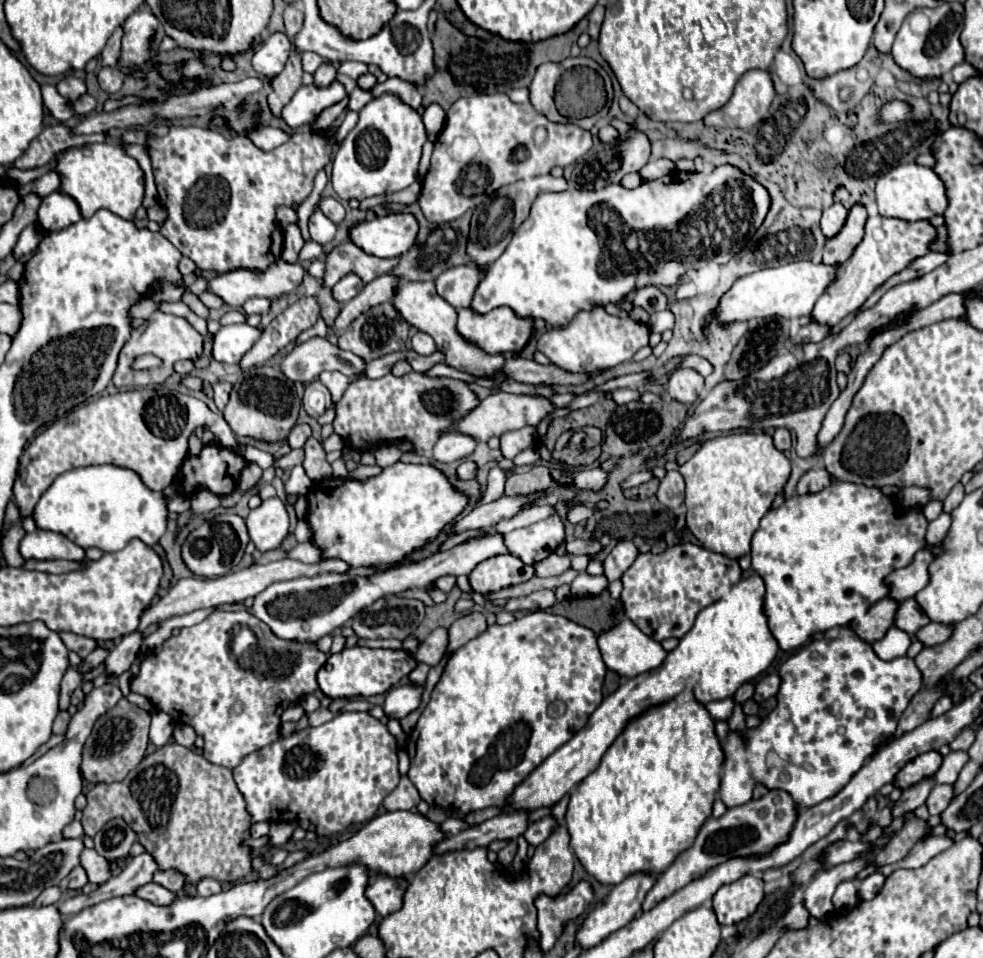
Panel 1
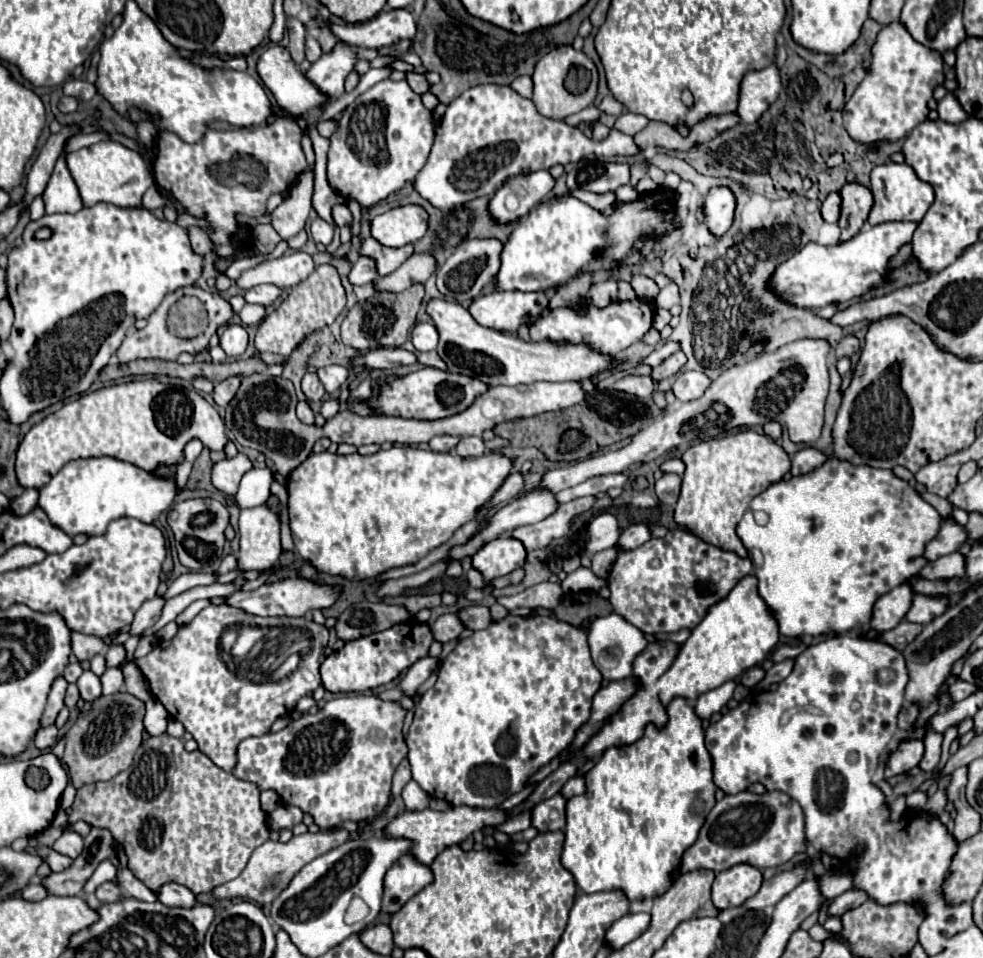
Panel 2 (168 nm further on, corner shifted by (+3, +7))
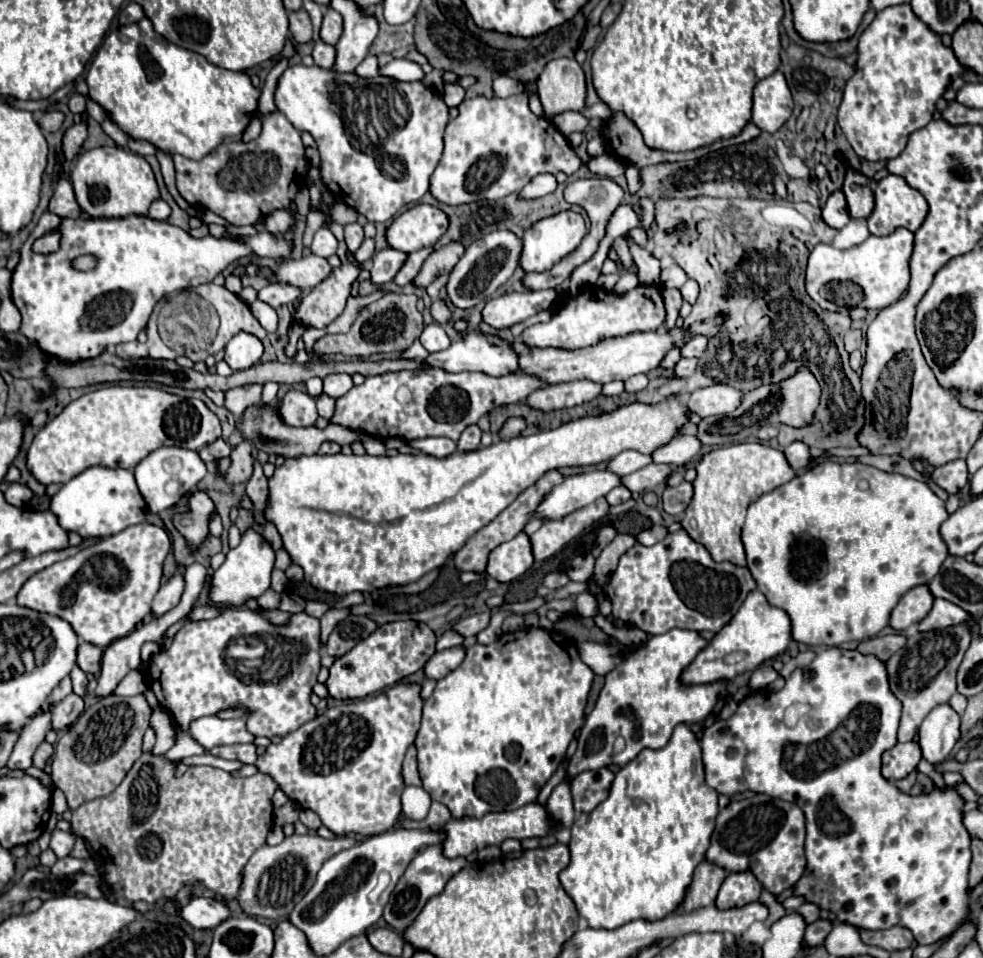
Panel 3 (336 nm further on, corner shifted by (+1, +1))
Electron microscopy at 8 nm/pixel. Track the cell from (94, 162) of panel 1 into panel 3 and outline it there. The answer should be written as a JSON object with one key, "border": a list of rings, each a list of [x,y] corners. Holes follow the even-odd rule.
{"border":[[[96,147],[82,153],[70,171],[76,201],[90,217],[128,217],[148,215],[152,201],[160,199],[152,167],[142,155],[120,147]]]}

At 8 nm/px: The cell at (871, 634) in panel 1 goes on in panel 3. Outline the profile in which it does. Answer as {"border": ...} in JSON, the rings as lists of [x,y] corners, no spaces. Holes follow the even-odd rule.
{"border":[[[928,585],[914,587],[912,591],[908,591],[904,595],[904,599],[900,599],[900,603],[896,605],[896,609],[892,611],[890,625],[894,629],[898,629],[898,631],[908,629],[910,625],[922,621],[930,613],[932,603],[934,603],[934,595],[928,589]]]}

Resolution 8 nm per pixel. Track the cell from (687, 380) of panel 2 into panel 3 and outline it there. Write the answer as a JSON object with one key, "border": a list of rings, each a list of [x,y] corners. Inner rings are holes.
{"border":[[[712,385],[692,391],[688,397],[688,407],[700,417],[712,417],[732,413],[740,405],[740,401],[742,393],[732,389],[730,385]]]}

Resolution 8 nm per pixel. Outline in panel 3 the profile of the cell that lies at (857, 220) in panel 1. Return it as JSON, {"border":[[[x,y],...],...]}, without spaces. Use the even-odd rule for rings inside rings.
{"border":[[[852,167],[846,169],[846,179],[842,187],[846,201],[848,201],[848,211],[852,217],[868,217],[874,207],[874,195],[870,189],[870,179]]]}

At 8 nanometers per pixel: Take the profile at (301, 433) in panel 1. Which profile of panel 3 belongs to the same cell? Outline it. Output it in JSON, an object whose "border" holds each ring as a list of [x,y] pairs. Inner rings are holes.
{"border":[[[290,389],[278,403],[278,417],[290,427],[310,427],[316,423],[316,399],[308,393]]]}

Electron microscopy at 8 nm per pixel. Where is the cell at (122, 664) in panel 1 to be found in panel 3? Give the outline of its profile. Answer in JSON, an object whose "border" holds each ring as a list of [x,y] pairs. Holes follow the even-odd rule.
{"border":[[[174,573],[174,577],[170,577],[154,597],[154,603],[152,603],[154,617],[160,617],[172,607],[176,607],[180,603],[182,591],[184,591],[184,577],[182,573]]]}

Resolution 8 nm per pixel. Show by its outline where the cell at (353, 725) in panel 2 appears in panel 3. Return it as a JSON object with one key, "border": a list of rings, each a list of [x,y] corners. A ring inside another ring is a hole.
{"border":[[[398,683],[380,695],[344,703],[344,709],[330,707],[278,745],[270,745],[256,767],[272,775],[290,801],[318,813],[322,825],[334,833],[352,831],[364,837],[384,833],[402,813],[402,761],[420,729],[424,705],[420,691],[418,683]]]}

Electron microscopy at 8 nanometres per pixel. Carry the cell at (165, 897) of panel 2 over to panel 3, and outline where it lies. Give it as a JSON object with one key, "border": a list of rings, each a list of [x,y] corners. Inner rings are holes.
{"border":[[[200,897],[200,899],[192,899],[192,903],[186,903],[180,909],[180,915],[194,929],[216,929],[222,921],[226,921],[232,915],[232,911],[224,903]]]}

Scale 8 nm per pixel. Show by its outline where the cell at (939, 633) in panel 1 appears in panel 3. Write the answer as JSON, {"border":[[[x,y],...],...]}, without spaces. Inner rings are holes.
{"border":[[[884,635],[884,637],[874,637],[868,641],[862,641],[858,645],[858,651],[864,655],[874,655],[880,661],[886,661],[892,653],[900,651],[900,647],[904,647],[906,637],[900,635]]]}

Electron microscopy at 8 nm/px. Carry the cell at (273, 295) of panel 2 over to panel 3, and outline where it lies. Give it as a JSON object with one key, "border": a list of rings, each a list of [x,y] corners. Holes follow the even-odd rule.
{"border":[[[274,281],[274,283],[270,283],[270,285],[266,285],[266,287],[262,287],[258,291],[258,299],[268,303],[274,309],[278,309],[284,303],[292,303],[292,301],[300,299],[300,295],[302,295],[300,287],[294,287],[294,285],[288,285],[288,283],[280,283],[280,281]]]}

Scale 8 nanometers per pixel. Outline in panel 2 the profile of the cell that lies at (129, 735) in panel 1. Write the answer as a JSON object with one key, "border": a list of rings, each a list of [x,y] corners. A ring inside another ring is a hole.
{"border":[[[124,691],[104,695],[92,703],[90,711],[80,713],[76,723],[68,729],[66,751],[62,755],[72,785],[78,789],[88,783],[108,781],[114,775],[128,769],[134,753],[142,745],[144,735],[142,719],[144,719],[144,703]]]}

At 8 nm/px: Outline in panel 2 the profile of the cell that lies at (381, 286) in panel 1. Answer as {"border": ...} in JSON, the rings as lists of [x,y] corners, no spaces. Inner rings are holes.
{"border":[[[414,253],[410,259],[406,259],[396,271],[392,271],[386,277],[376,277],[374,287],[378,293],[390,291],[400,293],[410,289],[416,283],[424,283],[434,273],[434,257],[426,253]]]}

